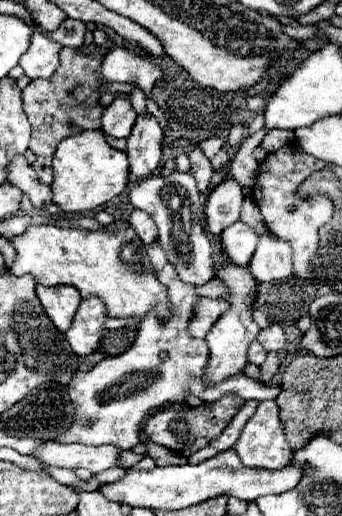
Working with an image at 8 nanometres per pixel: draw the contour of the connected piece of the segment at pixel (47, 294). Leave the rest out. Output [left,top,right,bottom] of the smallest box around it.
[35,285,81,333]

